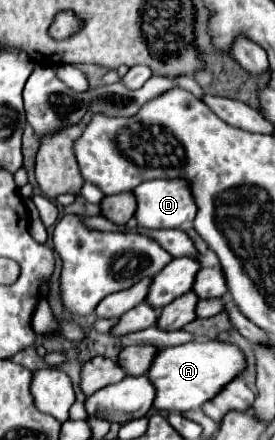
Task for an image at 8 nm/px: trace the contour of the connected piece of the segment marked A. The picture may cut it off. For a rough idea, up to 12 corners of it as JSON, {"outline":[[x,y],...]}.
{"outline":[[229,341],[165,347],[147,373],[159,411],[199,409],[247,369]]}

